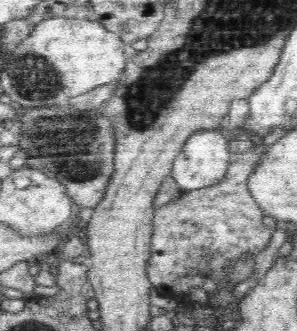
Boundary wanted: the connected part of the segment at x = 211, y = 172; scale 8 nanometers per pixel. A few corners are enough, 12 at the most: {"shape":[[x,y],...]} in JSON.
{"shape":[[221,129],[188,137],[173,160],[182,192],[212,186],[228,172]]}

